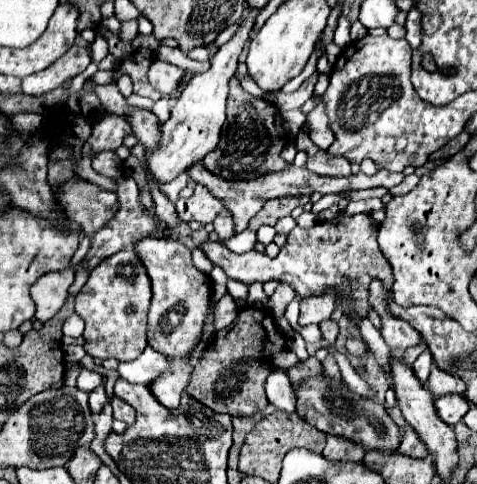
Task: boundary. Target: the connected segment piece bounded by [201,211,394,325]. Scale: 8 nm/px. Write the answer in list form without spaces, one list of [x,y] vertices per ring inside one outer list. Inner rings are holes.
[[[339,211],[333,221],[317,221],[317,225],[313,225],[311,229],[295,227],[287,237],[287,245],[279,251],[275,259],[255,249],[237,255],[229,251],[221,241],[207,241],[201,245],[201,249],[213,265],[219,265],[227,273],[229,279],[241,281],[245,285],[257,281],[279,281],[293,287],[295,295],[301,299],[323,295],[327,289],[333,289],[337,295],[337,305],[341,305],[343,315],[347,315],[353,325],[357,325],[357,321],[367,317],[373,309],[369,303],[371,281],[381,281],[388,290],[392,290],[394,283],[391,265],[379,251],[377,229],[369,215],[347,215]],[[343,277],[349,279],[349,291],[343,287]]]

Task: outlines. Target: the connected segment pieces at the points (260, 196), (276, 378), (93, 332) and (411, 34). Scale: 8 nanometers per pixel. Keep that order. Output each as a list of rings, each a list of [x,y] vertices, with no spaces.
[[[201,163],[193,165],[189,169],[189,177],[193,181],[197,181],[199,185],[207,187],[211,191],[211,195],[215,195],[217,199],[223,199],[223,205],[227,211],[231,211],[231,217],[235,219],[235,233],[241,233],[243,229],[247,229],[247,223],[249,219],[265,205],[265,201],[273,199],[273,197],[285,197],[285,195],[311,195],[311,193],[321,193],[321,195],[327,195],[327,193],[341,193],[341,191],[349,191],[349,189],[371,189],[371,187],[385,187],[385,189],[391,189],[393,185],[399,185],[403,181],[403,173],[391,173],[391,171],[383,171],[379,169],[373,177],[367,177],[365,173],[357,173],[357,175],[349,175],[349,177],[321,177],[321,175],[315,175],[307,169],[301,169],[301,167],[295,167],[295,165],[289,165],[289,169],[285,171],[279,171],[279,173],[269,173],[269,175],[263,175],[263,177],[257,177],[257,179],[249,179],[249,181],[227,181],[227,179],[221,179],[213,173],[209,173]]]
[[[273,371],[271,377],[267,377],[265,393],[269,405],[273,405],[275,409],[295,411],[295,393],[285,371]]]
[[[123,249],[91,269],[87,283],[75,297],[75,313],[85,321],[85,351],[91,357],[131,361],[147,347],[147,311],[151,301],[151,285],[145,267],[133,249]]]
[[[411,9],[407,13],[407,21],[405,21],[405,29],[407,29],[407,43],[417,49],[421,45],[421,23],[419,23],[419,11]]]

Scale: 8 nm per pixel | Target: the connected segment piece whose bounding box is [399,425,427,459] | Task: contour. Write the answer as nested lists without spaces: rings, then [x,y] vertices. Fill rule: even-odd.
[[[409,425],[405,429],[405,433],[403,433],[403,441],[399,445],[399,453],[401,455],[409,455],[409,457],[417,457],[417,459],[421,459],[421,457],[427,455],[425,443],[419,441],[419,437],[415,435],[415,431]]]

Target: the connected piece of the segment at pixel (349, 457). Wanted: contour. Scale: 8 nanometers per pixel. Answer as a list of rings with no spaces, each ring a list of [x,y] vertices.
[[[327,437],[327,445],[323,449],[323,457],[329,461],[353,461],[359,463],[365,457],[365,451],[361,445],[351,443],[343,437]]]

